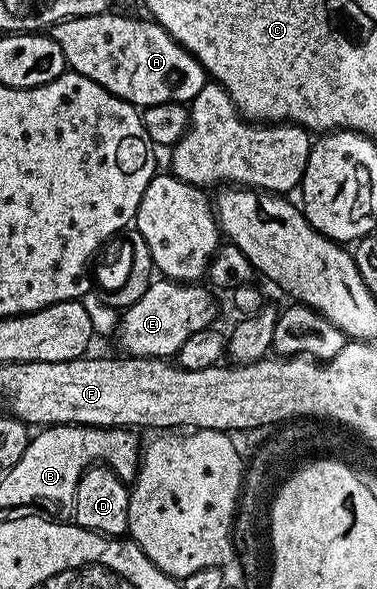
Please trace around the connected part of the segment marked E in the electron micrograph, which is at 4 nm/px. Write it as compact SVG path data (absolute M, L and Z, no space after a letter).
M164 277L151 281L144 296L134 298L131 306L126 311L121 311L116 327L116 339L118 338L119 344L126 349L123 351L131 358L170 360L177 355L180 344L184 344L184 340L188 340L188 336L201 330L211 329L215 325L214 317L218 314L218 306L214 303L213 296L209 294L211 291L205 285L203 286L193 282L171 282L169 278Z

